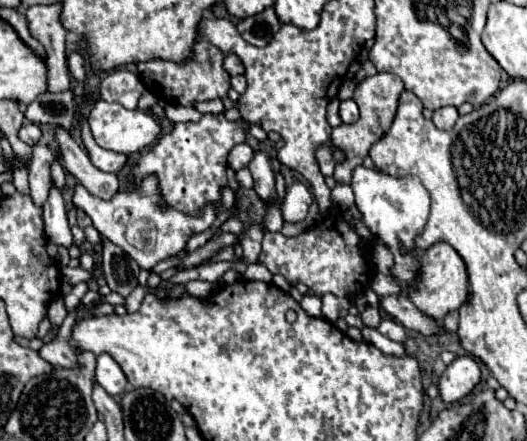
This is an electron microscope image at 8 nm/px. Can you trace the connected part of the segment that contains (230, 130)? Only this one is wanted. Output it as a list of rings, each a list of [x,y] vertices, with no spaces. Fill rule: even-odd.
[[[202,114],[198,122],[178,122],[172,132],[162,134],[148,152],[144,152],[134,168],[128,172],[134,188],[140,188],[142,180],[150,174],[158,178],[158,190],[164,206],[184,212],[188,216],[198,216],[208,204],[218,206],[222,190],[228,186],[226,164],[228,152],[246,140],[248,122],[226,120],[224,114]]]

